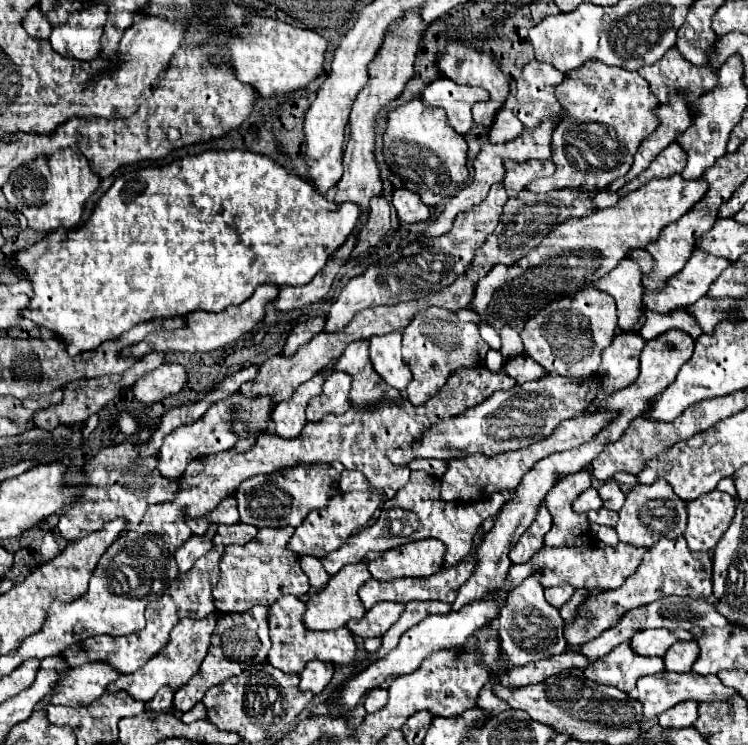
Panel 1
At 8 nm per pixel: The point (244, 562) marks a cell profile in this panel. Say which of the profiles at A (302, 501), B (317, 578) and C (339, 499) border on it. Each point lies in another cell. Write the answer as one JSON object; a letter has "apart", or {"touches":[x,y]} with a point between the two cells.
{"A":{"touches":[276,527]},"B":{"touches":[304,572]},"C":{"touches":[290,549]}}

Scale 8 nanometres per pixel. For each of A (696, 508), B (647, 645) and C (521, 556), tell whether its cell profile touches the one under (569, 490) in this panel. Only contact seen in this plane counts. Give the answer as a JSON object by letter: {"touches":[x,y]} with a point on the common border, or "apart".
{"A":"apart","B":"apart","C":{"touches":[551,521]}}

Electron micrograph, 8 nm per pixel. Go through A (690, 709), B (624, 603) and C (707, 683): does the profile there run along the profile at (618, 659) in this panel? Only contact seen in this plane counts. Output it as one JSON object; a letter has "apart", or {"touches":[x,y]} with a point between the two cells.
{"A":"apart","B":"apart","C":{"touches":[643,676]}}

